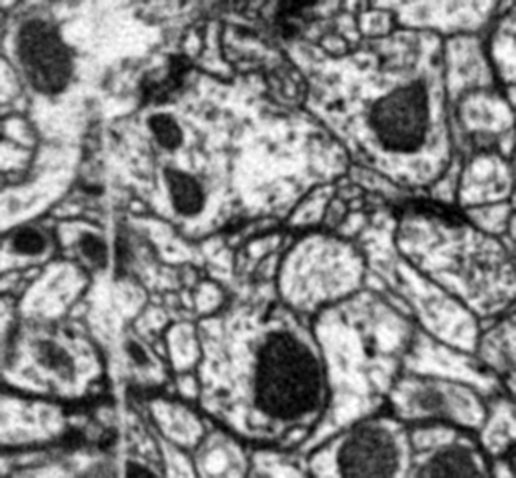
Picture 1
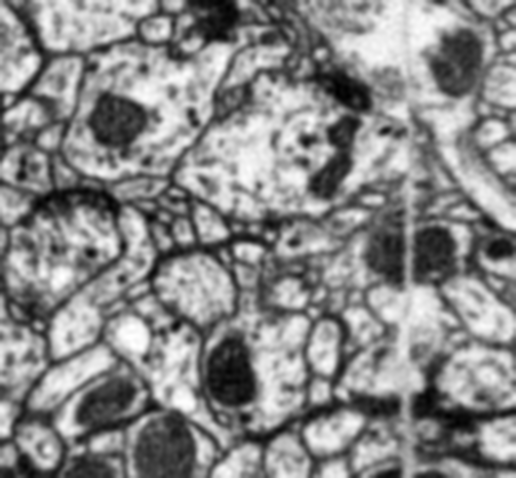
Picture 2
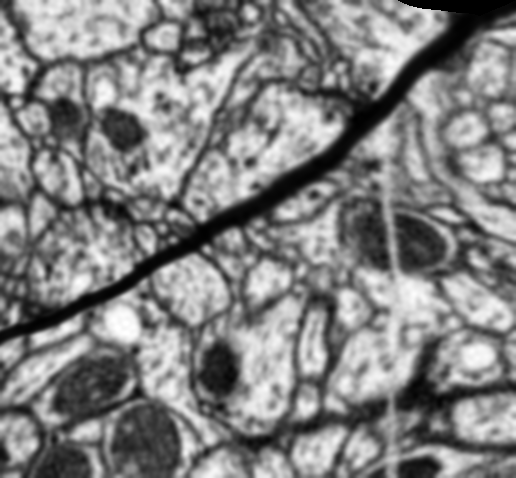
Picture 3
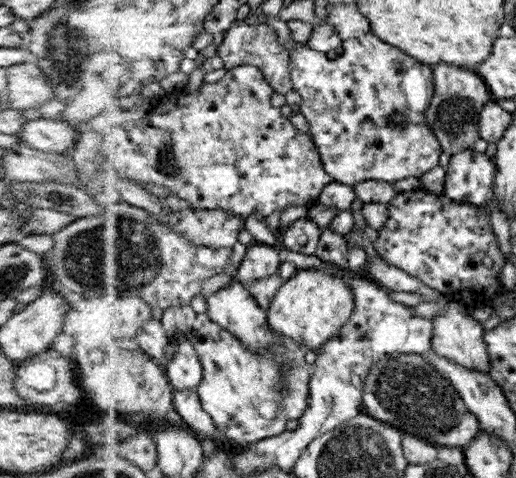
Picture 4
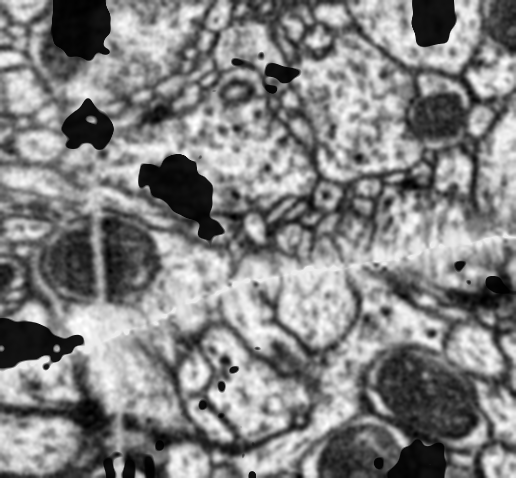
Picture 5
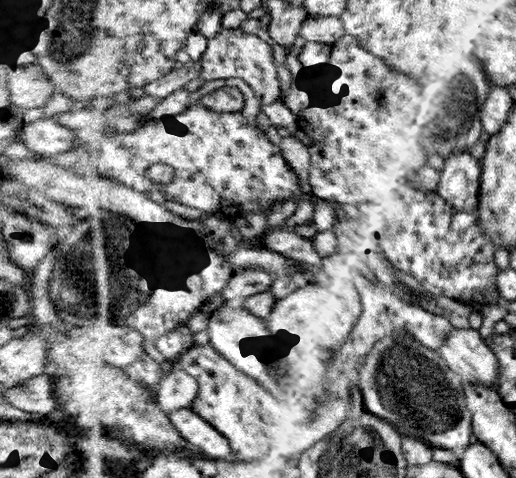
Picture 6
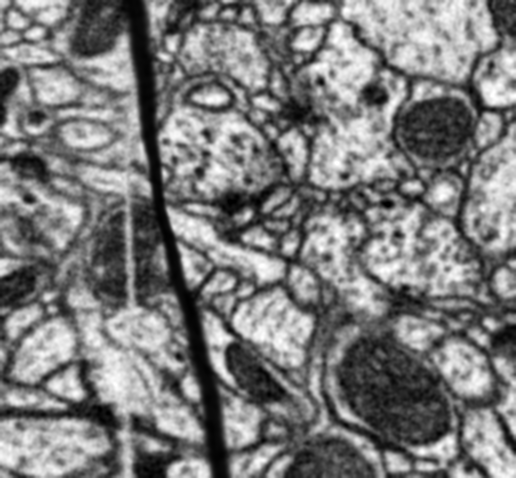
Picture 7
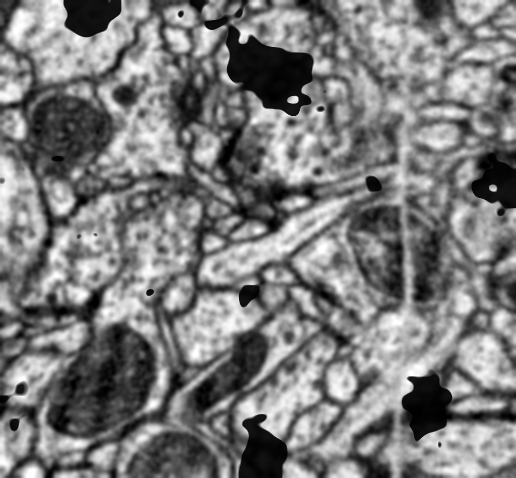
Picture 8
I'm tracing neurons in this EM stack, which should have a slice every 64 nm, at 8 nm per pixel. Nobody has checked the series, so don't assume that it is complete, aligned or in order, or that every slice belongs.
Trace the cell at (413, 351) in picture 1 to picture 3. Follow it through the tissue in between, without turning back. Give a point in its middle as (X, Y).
(28, 377)

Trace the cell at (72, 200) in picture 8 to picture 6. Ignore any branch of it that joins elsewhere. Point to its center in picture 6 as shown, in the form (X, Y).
(460, 182)

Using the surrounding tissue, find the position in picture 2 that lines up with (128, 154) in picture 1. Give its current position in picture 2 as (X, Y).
(384, 151)

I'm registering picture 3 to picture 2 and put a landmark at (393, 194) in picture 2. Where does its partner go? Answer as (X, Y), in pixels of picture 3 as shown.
(370, 178)

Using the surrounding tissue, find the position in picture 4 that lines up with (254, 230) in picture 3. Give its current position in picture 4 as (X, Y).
(235, 256)

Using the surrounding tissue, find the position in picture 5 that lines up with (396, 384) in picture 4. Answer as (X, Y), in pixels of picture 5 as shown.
(406, 383)

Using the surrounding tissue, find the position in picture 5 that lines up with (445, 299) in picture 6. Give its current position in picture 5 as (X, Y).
(452, 296)

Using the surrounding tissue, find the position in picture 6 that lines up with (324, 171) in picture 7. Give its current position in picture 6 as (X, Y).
(330, 183)

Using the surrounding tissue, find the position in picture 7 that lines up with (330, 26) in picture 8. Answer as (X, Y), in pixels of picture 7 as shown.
(159, 45)

